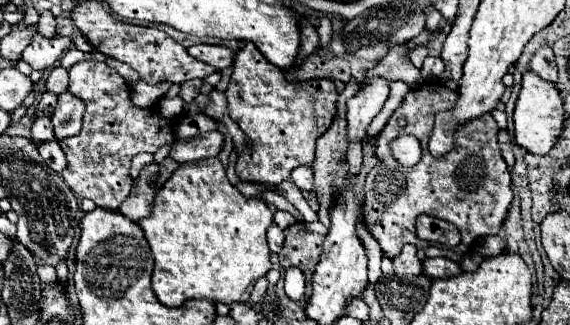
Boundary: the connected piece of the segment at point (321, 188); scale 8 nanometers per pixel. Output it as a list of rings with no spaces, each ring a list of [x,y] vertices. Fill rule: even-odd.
[[[347,81],[345,83],[345,89],[343,93],[339,93],[339,99],[337,99],[337,113],[333,117],[333,123],[331,127],[317,139],[317,155],[315,155],[315,161],[313,161],[313,173],[315,173],[315,193],[317,193],[317,199],[319,199],[319,221],[323,225],[329,227],[329,201],[333,199],[333,185],[337,185],[337,181],[341,181],[341,173],[345,173],[345,151],[347,151],[347,141],[345,141],[345,103],[347,99],[351,99],[357,91],[359,91],[359,83],[357,81]]]

